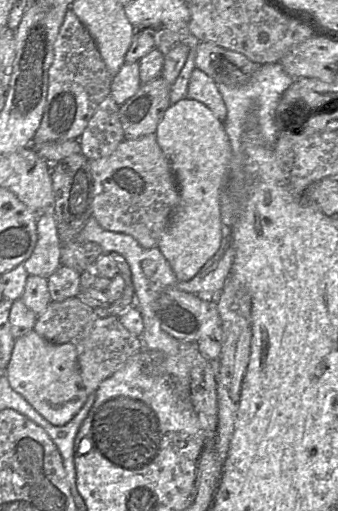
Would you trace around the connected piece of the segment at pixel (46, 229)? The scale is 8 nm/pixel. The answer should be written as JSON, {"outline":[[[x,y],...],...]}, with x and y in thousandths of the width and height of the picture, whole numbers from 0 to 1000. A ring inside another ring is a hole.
{"outline":[[[104,415],[109,427],[112,468],[92,501],[65,517],[86,538],[121,540],[142,544],[178,521],[180,472],[175,468],[169,438],[154,415]]]}

